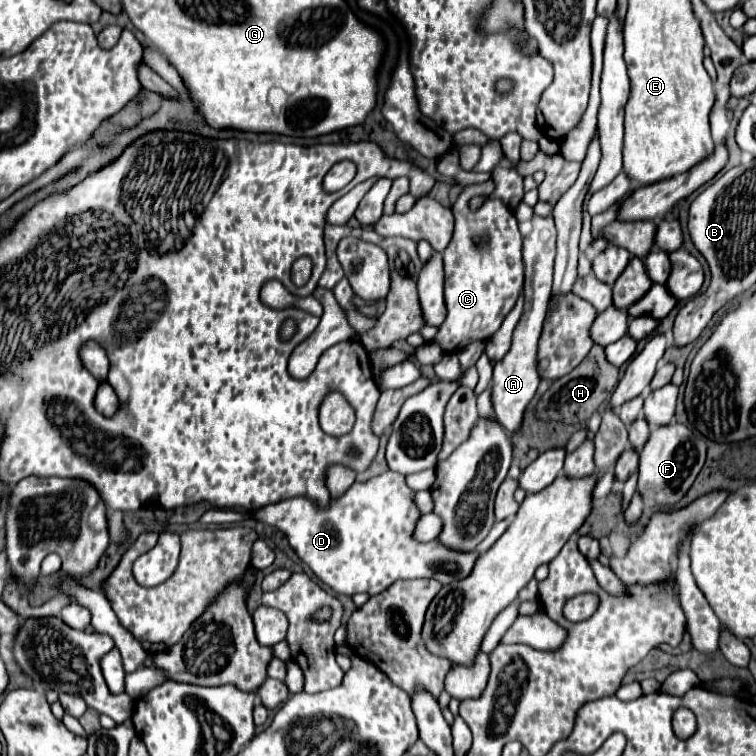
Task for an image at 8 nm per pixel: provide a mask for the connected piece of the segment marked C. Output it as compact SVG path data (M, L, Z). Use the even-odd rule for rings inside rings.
M493 178L483 184L469 184L451 208L455 216L455 232L443 252L445 304L449 314L435 336L443 352L461 352L465 344L489 340L499 330L505 316L515 308L523 288L521 234L511 208L499 198L487 200L477 212L469 208L473 196L491 194L493 190Z

